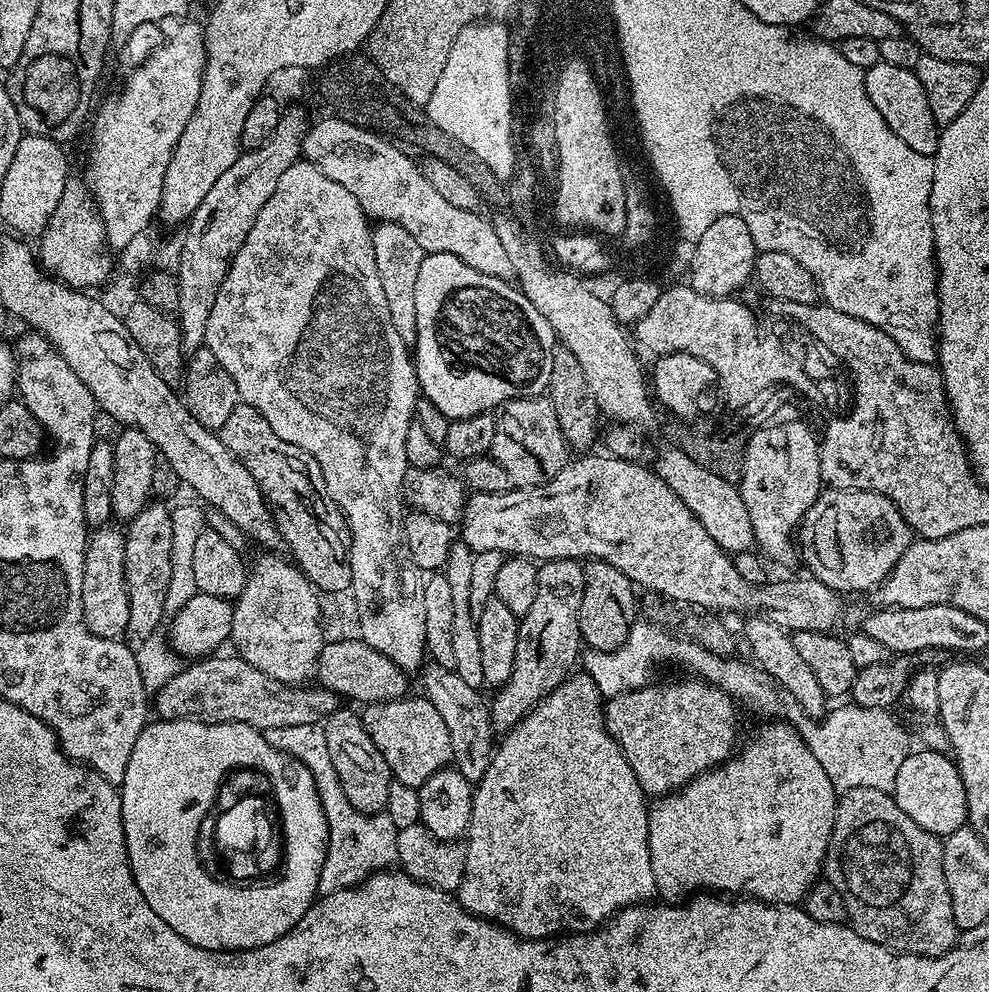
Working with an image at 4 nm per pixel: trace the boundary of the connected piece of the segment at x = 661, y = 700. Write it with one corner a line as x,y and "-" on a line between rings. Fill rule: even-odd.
688,679
692,680
676,680
673,684
649,682
633,692
611,697
604,708
604,722
608,725
608,732
618,742
626,762
630,762
645,797
659,798
683,788
695,776
723,764
737,747
737,701
706,680

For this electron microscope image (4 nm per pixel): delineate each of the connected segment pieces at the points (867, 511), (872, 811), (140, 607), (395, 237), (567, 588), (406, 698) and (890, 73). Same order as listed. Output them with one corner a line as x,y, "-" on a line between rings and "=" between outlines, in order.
825,487
808,511
806,519
798,529
798,556
809,568
811,579
830,586
841,594
874,590
884,583
884,579
894,570
898,558
914,539
912,527
902,518
898,506
877,492
853,492
851,488
=
855,788
843,793
836,801
834,826
830,834
828,852
824,855
822,876
823,879
831,882
834,890
838,890
838,894
842,894
842,902
846,902
846,910
848,911
847,923
855,932
862,934
862,938
870,938
870,942
878,942
882,946
886,946
891,952
907,952
910,956
941,956
952,948
957,947
958,944
958,929
954,922
954,906
950,902
950,890
946,886
946,874
942,870
943,857
944,846
941,837
922,830
922,826
918,826
918,822
913,822
898,807
898,802
891,794
882,790
=
149,502
139,514
127,521
124,532
124,565
126,566
126,586
130,598
130,622
128,632
137,638
148,638
155,628
166,620
164,603
167,587
171,580
171,539
173,527
169,505
164,502
=
380,222
373,227
374,262
378,262
378,278
382,278
382,290
386,293
386,303
390,309
390,319
398,330
398,338
412,346
416,342
418,310
414,306
414,290
418,286
418,270
426,255
424,248
414,242
412,235
402,230
402,226
=
546,560
537,567
538,595
530,610
519,617
518,647
514,650
514,670
510,670
510,678
495,689
496,697
491,697
490,711
492,727
496,730
513,728
527,712
531,712
541,700
547,698
562,681
573,675
575,666
582,656
582,639
579,632
579,606
582,603
584,586
584,564
580,560
=
405,694
398,700
383,700
367,705
363,709
362,719
374,745
386,758
393,777
398,782
414,789
423,784
440,768
452,764
450,730
442,722
442,714
423,695
=
881,60
879,64
870,66
864,73
866,94
870,94
870,102
878,106
882,118
886,118
886,126
910,146
910,150
918,150
918,154
935,157
940,141
941,129
934,114
930,114
930,102
926,102
926,90
922,90
922,82
918,82
915,71
902,66
890,66
890,62

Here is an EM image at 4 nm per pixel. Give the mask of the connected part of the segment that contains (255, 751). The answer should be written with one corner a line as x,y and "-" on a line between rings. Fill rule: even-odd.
161,719
149,722
144,725
142,734
138,734
138,742
134,742
134,750
130,750
130,762
126,762
126,778
124,783
119,785
119,790
120,801
122,802
122,826
126,834
128,865
134,874
134,882
138,882
138,890
142,890
142,898
146,898
150,910
154,910
154,914
158,914
158,918
162,918
162,922
166,922
166,926
170,926
170,930
174,930
174,934
186,938
186,942
190,942
199,948
214,950
215,952
245,952
251,948
266,946
270,942
282,938
282,934
289,932
303,918
306,910
310,910
310,906
317,899
320,892
319,874
323,868
324,859
327,857
329,832
326,814
323,813
323,804
319,800
318,790
315,788
315,778
311,776
310,770
303,762
293,759
290,754
284,753
282,750
275,749
266,740
261,729
249,724
243,724
242,722
207,724
201,720
-
241,768
256,769
268,776
271,784
271,795
276,795
276,804
280,807
280,812
278,811
279,819
288,827
288,833
282,837
282,853
288,860
288,872
284,872
284,880
280,880
280,884
275,884
272,888
252,888
252,892
248,892
243,888
220,888
220,884
212,884
210,874
208,872
200,872
200,864
196,864
196,852
192,852
192,840
196,840
198,826
202,826
209,819
208,811
211,808
213,810
214,805
217,803
220,784
223,783
225,777
230,772

